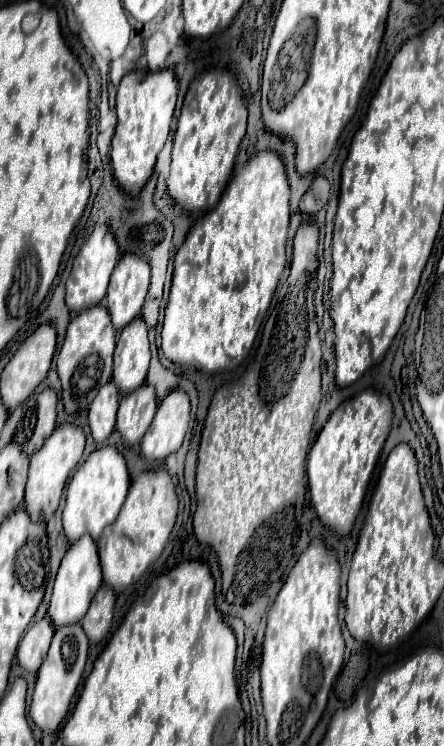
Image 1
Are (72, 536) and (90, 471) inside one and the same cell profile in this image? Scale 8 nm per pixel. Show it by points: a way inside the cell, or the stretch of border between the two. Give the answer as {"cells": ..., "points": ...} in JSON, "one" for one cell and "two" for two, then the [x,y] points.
{"cells":"one","points":[[76,503]]}

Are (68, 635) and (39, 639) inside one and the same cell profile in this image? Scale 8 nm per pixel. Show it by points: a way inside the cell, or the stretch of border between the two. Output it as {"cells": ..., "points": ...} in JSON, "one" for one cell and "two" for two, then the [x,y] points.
{"cells":"two","points":[[34,677],[38,674],[39,668],[41,667],[43,660],[47,657],[53,636],[55,635],[56,627]]}

